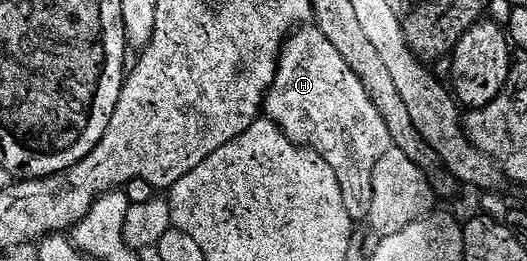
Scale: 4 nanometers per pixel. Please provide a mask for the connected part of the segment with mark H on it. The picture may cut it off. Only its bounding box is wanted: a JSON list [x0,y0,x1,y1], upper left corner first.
[264,31,391,222]

